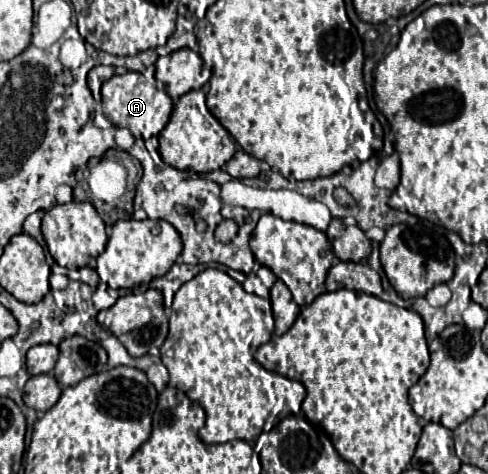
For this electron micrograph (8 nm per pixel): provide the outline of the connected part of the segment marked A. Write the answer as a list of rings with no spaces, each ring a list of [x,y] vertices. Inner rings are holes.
[[[155,65],[143,72],[128,71],[124,75],[114,75],[102,85],[102,111],[108,121],[116,127],[126,127],[136,139],[156,137],[168,123],[172,113],[172,99],[166,91],[158,89],[155,79]]]

